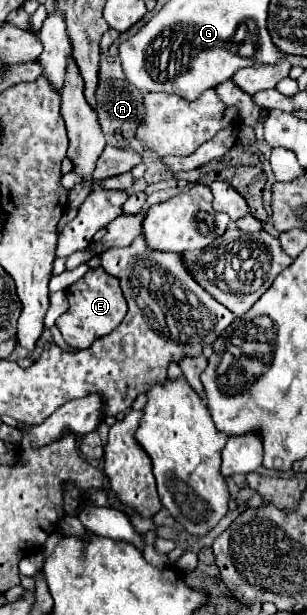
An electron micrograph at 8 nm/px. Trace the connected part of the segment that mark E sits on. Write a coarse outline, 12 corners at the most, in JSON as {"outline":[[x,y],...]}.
{"outline":[[88,270],[56,320],[78,350],[110,334],[128,310],[118,278]]}

